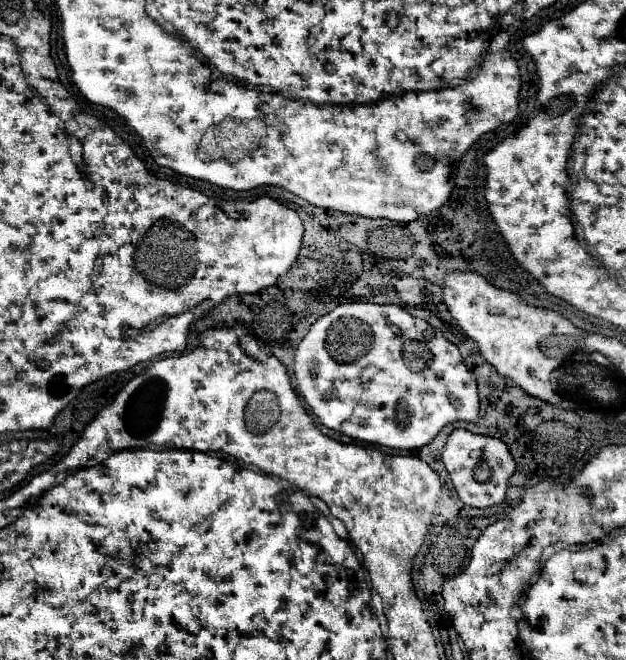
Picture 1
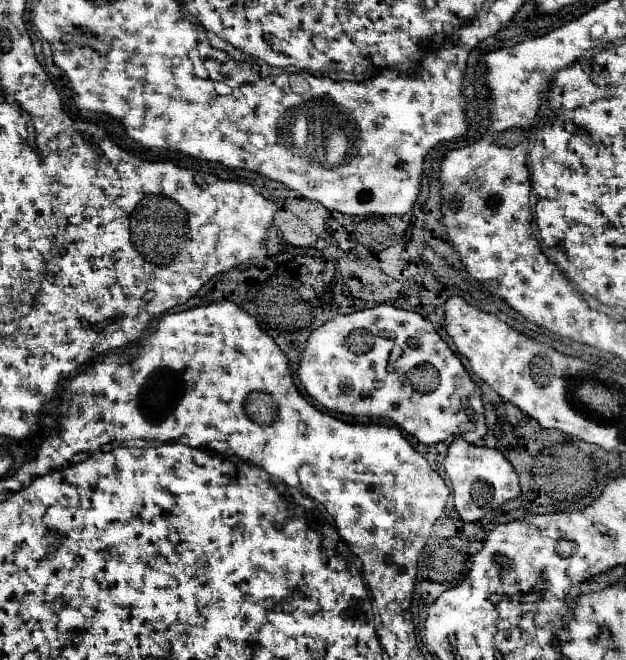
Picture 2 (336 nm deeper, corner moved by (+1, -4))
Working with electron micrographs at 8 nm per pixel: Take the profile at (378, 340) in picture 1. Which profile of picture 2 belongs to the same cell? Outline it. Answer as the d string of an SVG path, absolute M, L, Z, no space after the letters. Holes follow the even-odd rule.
M382 304L328 320L310 334L300 356L298 378L306 392L328 410L348 416L388 418L422 444L438 444L450 436L460 436L470 444L478 444L486 434L480 388L472 382L460 358L438 336L434 326L416 312ZM394 344L402 346L404 354L398 358L394 370L390 372L386 366Z

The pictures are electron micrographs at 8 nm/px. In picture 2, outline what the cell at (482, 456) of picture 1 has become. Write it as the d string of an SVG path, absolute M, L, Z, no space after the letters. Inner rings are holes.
M456 438L448 448L444 468L452 482L456 512L464 522L478 522L486 512L498 508L502 502L520 496L520 484L512 464L494 448L472 446L466 440Z

